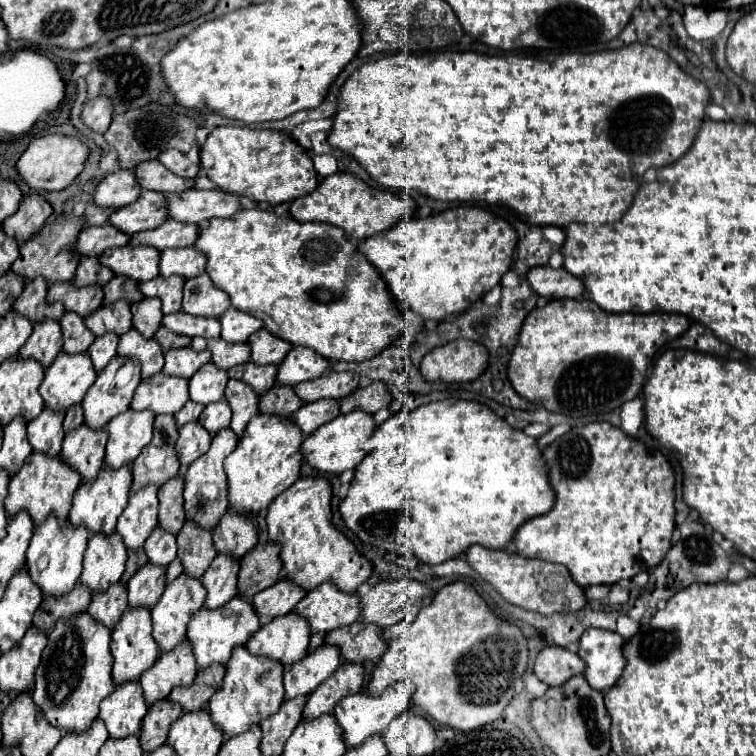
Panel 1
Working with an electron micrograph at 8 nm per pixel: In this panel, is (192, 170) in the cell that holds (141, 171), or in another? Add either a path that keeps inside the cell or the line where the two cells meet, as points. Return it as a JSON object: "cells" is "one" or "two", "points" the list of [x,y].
{"cells":"two","points":[[157,160],[160,161],[162,165],[165,165],[170,171],[173,171],[176,175],[179,175],[180,177],[195,179]]}

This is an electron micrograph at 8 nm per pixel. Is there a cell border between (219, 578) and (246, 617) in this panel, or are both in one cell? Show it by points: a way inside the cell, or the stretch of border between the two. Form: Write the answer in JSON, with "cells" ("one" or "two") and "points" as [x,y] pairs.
{"cells":"two","points":[[205,606],[208,606],[210,609],[217,609],[218,607],[224,605],[224,603],[230,601],[232,597],[235,597],[238,594]]}

